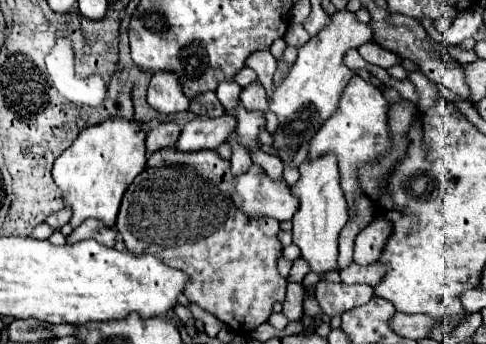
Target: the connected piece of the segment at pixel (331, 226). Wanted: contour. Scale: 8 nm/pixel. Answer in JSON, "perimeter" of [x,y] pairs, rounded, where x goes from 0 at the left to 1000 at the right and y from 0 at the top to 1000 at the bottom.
{"perimeter":[[[656,456],[652,468],[628,468],[615,480],[615,503],[619,503],[615,526],[599,544],[599,561],[615,578],[615,608],[603,625],[603,706],[619,724],[619,753],[632,759],[636,782],[665,805],[669,794],[693,782],[693,689],[714,648],[714,596],[710,573],[702,573],[693,468],[685,468],[685,456]]]}

